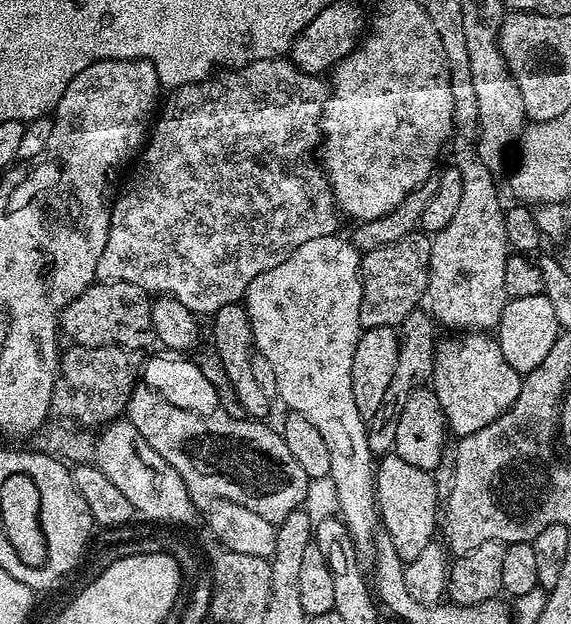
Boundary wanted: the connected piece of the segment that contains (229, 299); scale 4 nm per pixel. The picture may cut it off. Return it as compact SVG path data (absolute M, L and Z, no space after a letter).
M276 58L274 60L254 60L252 64L247 64L243 68L232 68L230 70L219 70L207 77L205 80L198 80L192 84L183 84L180 88L172 88L166 93L165 99L162 101L161 107L158 109L157 115L153 120L153 127L150 129L149 135L138 153L137 159L134 161L135 169L131 172L131 177L127 180L127 185L119 192L119 197L114 197L111 204L111 221L109 222L109 238L105 242L105 250L101 250L101 262L97 262L97 277L100 281L104 280L120 280L121 282L133 282L133 286L141 286L148 294L158 294L159 296L172 296L177 302L181 302L181 306L185 306L189 311L196 314L213 314L217 310L221 310L221 306L229 306L230 304L238 304L247 295L247 287L249 282L253 282L253 278L257 278L257 274L265 274L265 270L273 270L273 266L281 266L281 262L285 262L285 258L289 258L289 254L293 254L293 250L297 250L297 246L305 246L305 242L313 242L313 238L321 238L322 236L336 235L335 228L341 221L340 213L335 206L335 197L332 196L330 188L327 186L327 177L321 167L320 161L311 157L311 151L318 149L321 144L319 134L319 120L323 116L323 106L327 102L329 88L326 83L322 84L319 76L311 76L307 72L302 72L290 59Z

